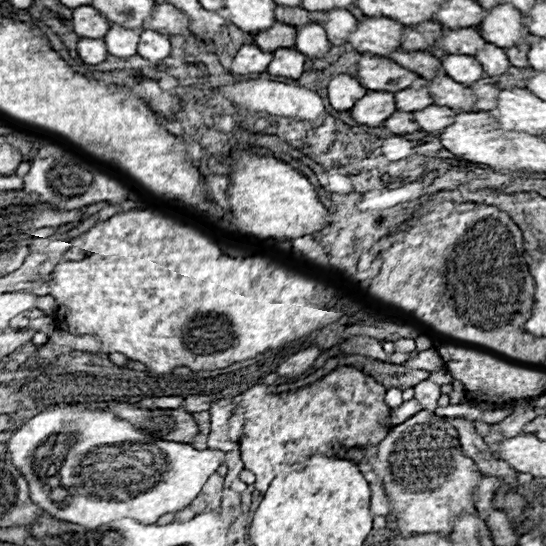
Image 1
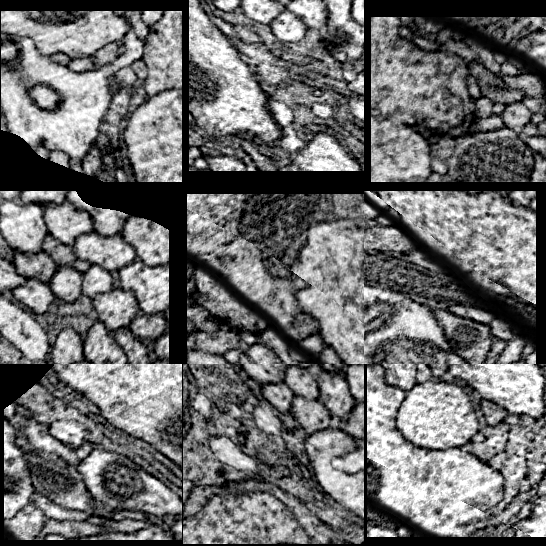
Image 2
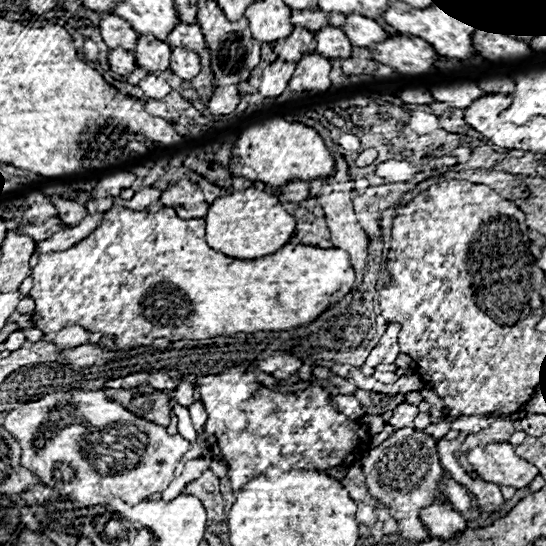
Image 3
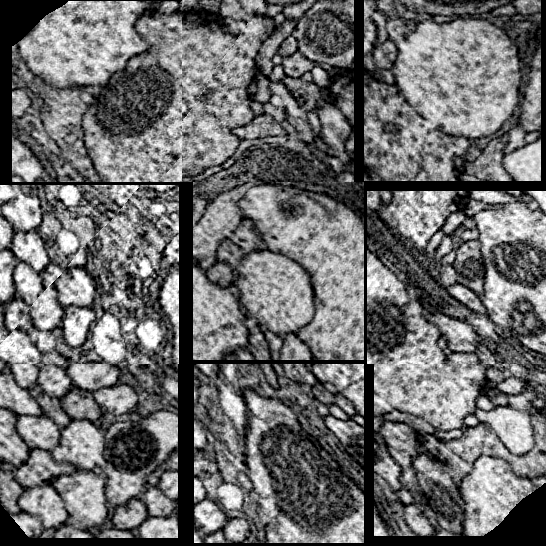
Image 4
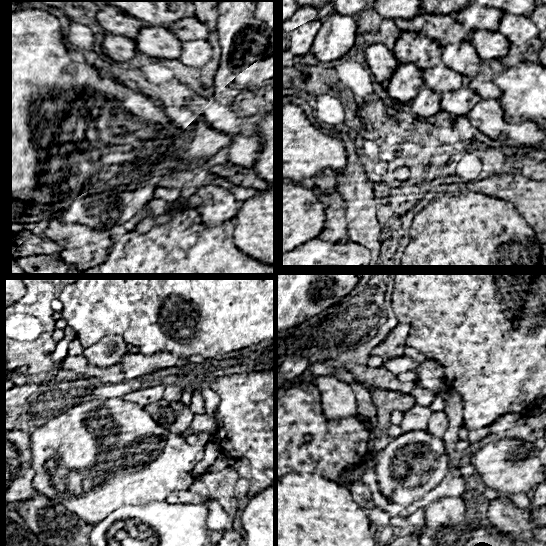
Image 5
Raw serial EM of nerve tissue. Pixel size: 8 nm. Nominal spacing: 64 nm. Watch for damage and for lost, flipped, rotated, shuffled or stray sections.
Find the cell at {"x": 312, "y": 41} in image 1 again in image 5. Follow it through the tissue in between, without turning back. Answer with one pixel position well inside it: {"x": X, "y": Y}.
{"x": 348, "y": 0}

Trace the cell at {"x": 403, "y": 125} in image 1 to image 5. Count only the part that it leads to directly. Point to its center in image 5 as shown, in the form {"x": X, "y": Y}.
{"x": 427, "y": 105}

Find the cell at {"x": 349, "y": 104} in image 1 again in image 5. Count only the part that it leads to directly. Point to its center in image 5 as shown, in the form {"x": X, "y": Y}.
{"x": 381, "y": 62}

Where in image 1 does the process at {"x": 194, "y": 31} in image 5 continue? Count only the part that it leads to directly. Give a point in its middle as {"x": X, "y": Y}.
{"x": 169, "y": 20}

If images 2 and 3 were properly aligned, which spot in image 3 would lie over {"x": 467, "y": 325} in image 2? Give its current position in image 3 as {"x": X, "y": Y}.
{"x": 133, "y": 392}

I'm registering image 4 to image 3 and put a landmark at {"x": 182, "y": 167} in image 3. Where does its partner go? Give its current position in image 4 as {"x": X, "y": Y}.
{"x": 279, "y": 382}

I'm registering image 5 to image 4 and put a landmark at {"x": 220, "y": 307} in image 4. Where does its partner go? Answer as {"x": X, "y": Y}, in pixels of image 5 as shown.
{"x": 303, "y": 163}

